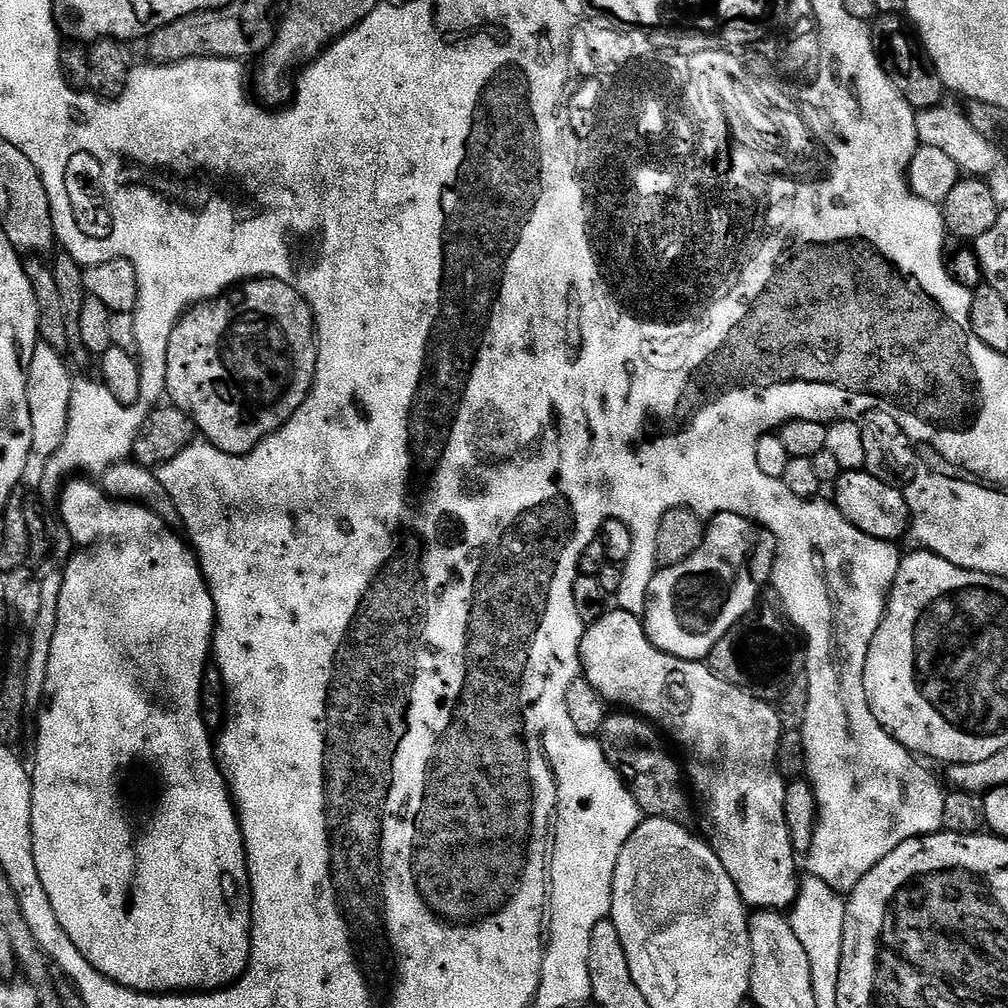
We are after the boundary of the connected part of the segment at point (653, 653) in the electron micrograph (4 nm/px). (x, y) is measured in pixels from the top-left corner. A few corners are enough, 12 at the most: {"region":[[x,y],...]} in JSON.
{"region":[[643,619],[585,627],[605,702],[688,755],[707,839],[752,910],[802,872],[769,701],[661,652]]}

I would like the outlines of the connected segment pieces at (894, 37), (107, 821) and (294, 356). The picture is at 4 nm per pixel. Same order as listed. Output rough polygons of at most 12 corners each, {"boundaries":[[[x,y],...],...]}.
{"boundaries":[[[900,14],[877,15],[872,45],[917,110],[941,107],[944,77]],[[72,479],[30,764],[58,926],[135,992],[248,969],[189,541]],[[245,280],[170,334],[166,396],[244,456],[306,402],[316,323]]]}

